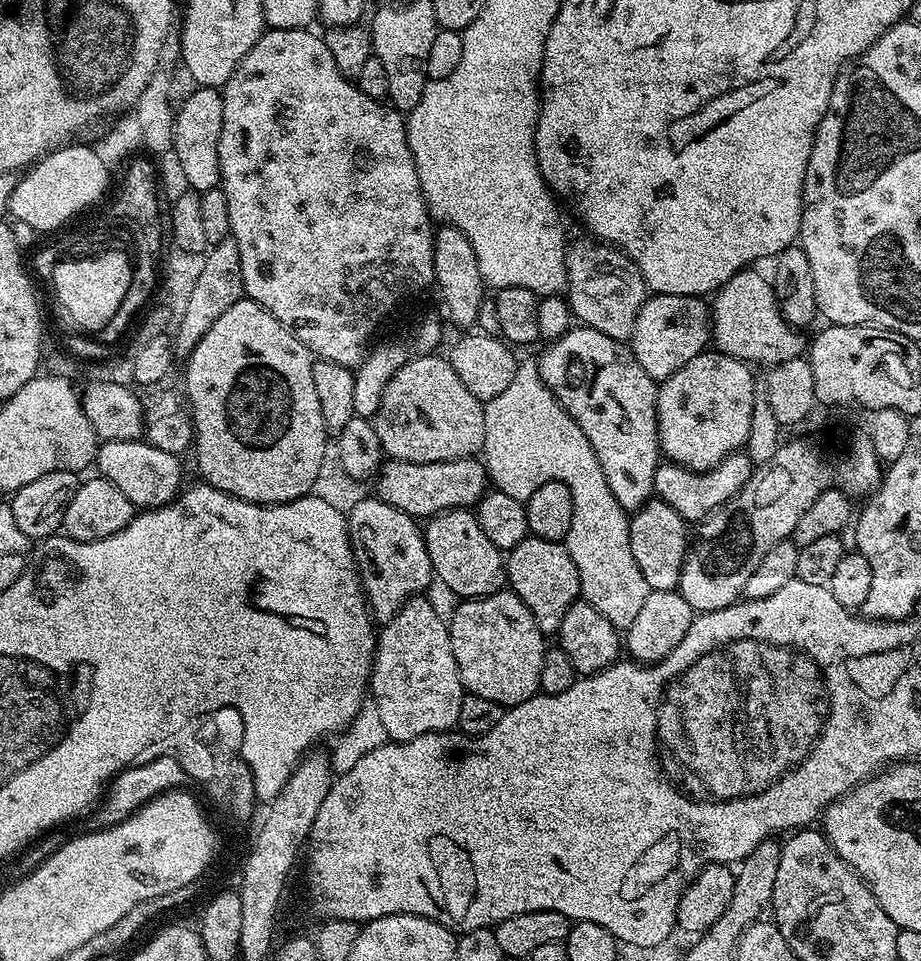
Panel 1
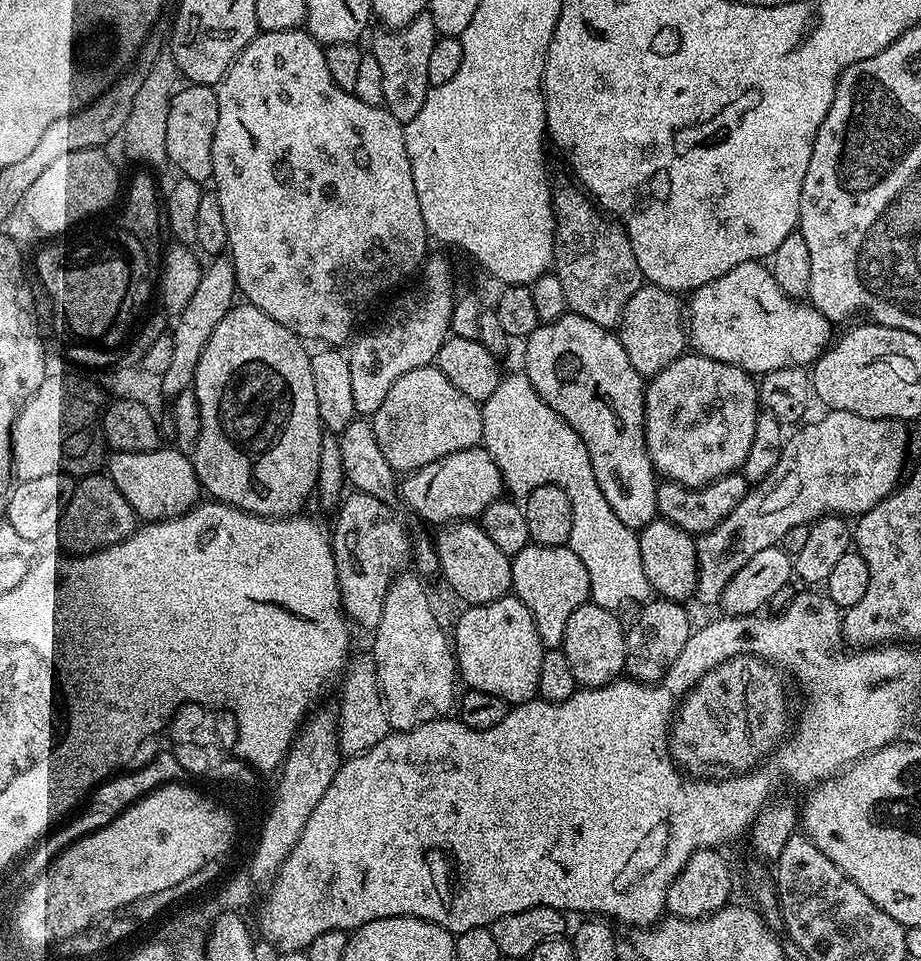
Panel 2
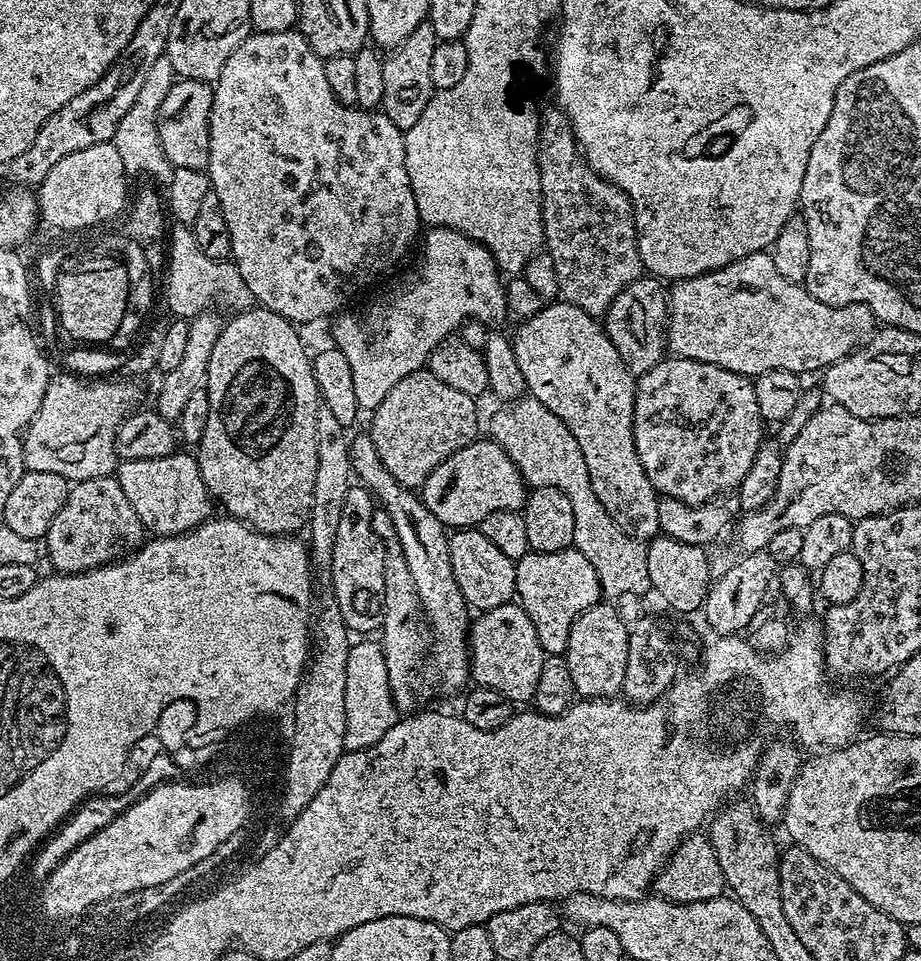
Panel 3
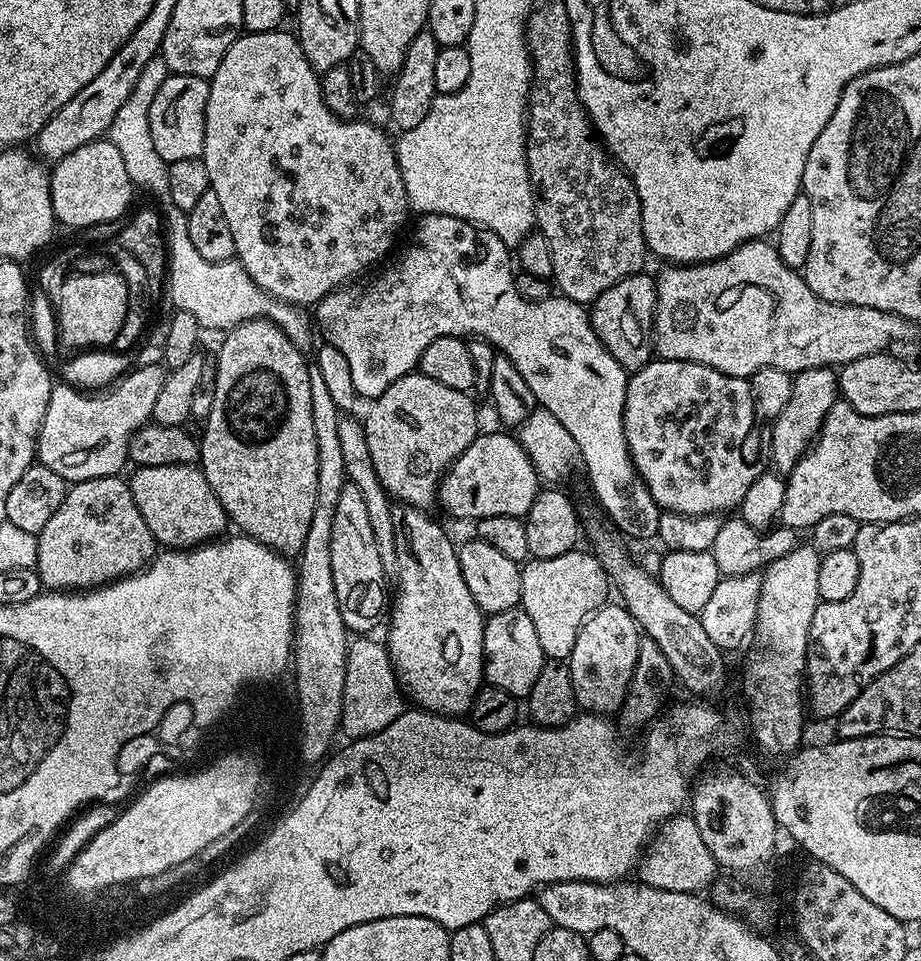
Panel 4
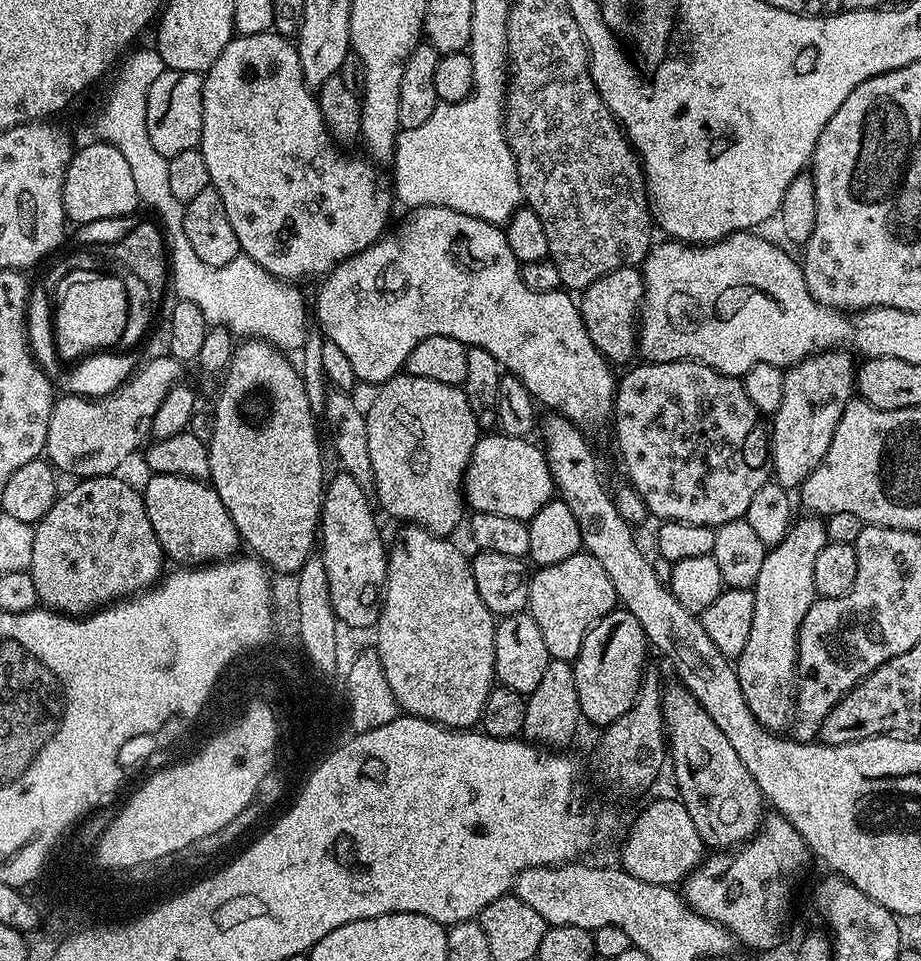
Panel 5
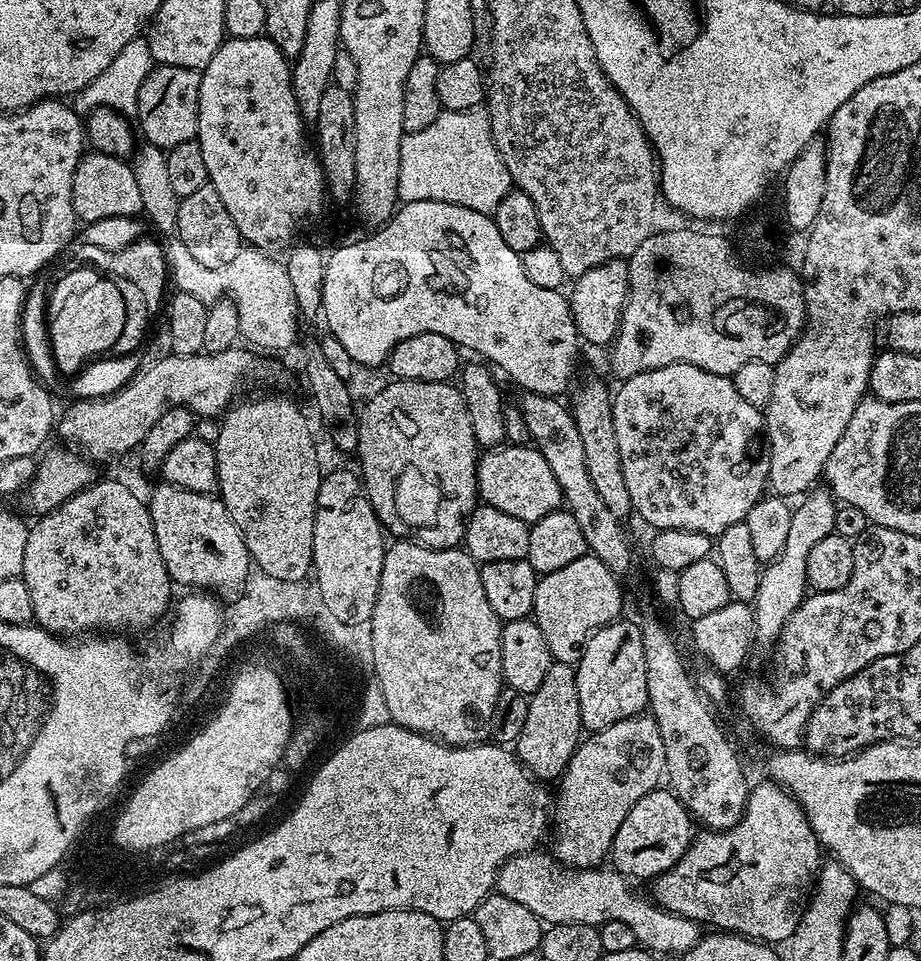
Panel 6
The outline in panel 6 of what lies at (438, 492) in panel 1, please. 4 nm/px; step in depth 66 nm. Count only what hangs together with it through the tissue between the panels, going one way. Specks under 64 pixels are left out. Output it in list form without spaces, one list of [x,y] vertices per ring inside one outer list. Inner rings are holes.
[[[508,444],[485,451],[476,465],[476,481],[480,487],[478,496],[483,503],[503,510],[505,514],[514,514],[514,518],[529,526],[551,512],[561,511],[564,504],[558,478],[554,478],[546,458],[542,458],[534,446]]]

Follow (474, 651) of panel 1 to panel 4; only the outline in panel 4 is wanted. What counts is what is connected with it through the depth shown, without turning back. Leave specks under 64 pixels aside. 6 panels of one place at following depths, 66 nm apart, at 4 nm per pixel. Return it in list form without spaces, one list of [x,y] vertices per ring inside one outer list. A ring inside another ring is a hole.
[[[517,606],[510,610],[493,612],[484,622],[484,679],[491,687],[506,690],[517,698],[527,697],[528,691],[538,682],[538,674],[542,674],[542,666],[546,662],[544,651],[538,642],[538,634],[534,630],[534,622],[530,622],[530,614]]]

